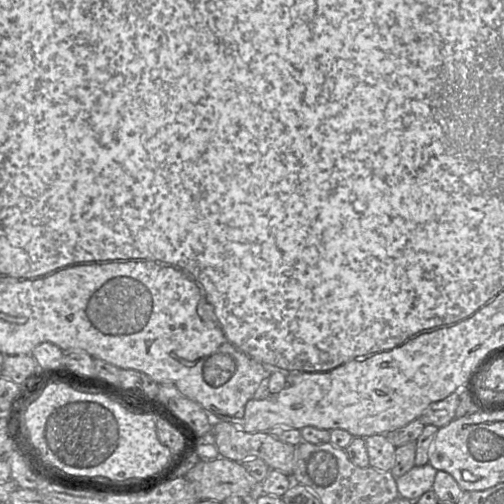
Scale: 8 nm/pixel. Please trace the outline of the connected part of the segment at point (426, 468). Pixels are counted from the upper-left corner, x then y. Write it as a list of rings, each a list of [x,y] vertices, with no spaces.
[[[430,464],[414,466],[396,478],[399,497],[416,502],[424,493],[432,490],[437,470]]]

